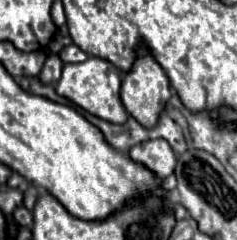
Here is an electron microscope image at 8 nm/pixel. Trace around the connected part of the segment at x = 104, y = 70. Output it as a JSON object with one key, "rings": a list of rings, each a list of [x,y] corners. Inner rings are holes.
{"rings":[[[89,56],[81,64],[65,64],[63,74],[61,74],[55,88],[57,88],[59,96],[65,96],[67,100],[71,100],[73,104],[87,110],[93,116],[99,116],[99,118],[113,122],[113,124],[123,124],[123,120],[127,120],[127,110],[119,98],[121,70],[117,70],[107,60],[99,60],[95,56]]]}

